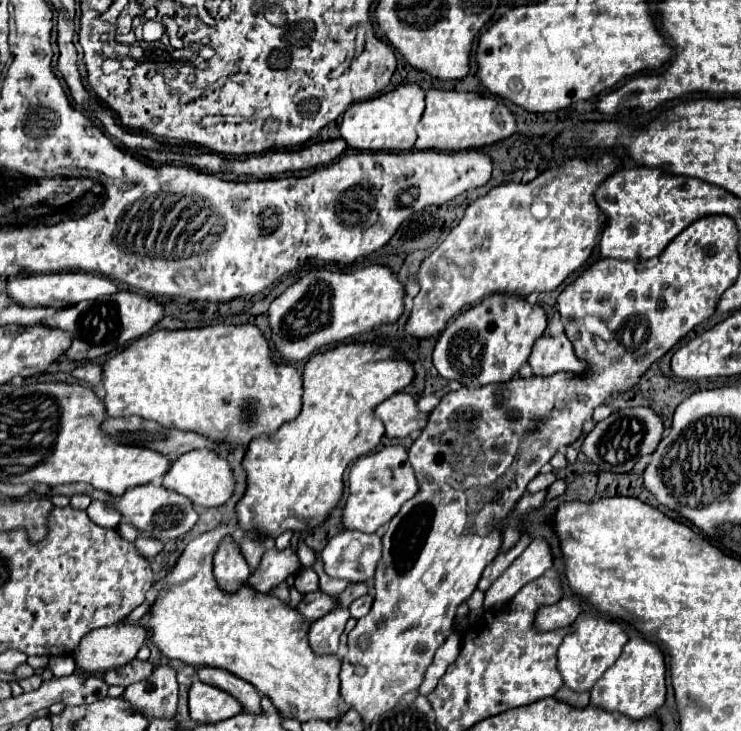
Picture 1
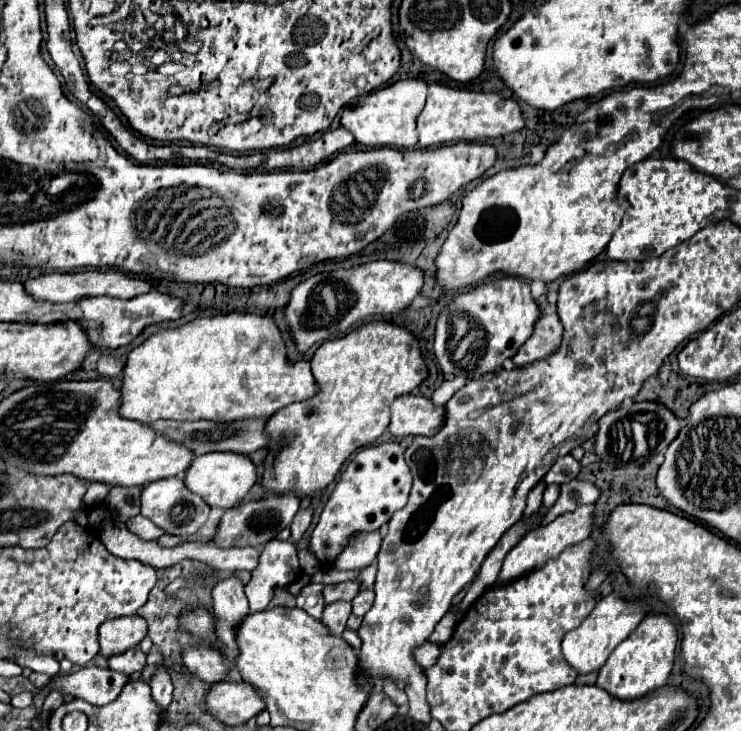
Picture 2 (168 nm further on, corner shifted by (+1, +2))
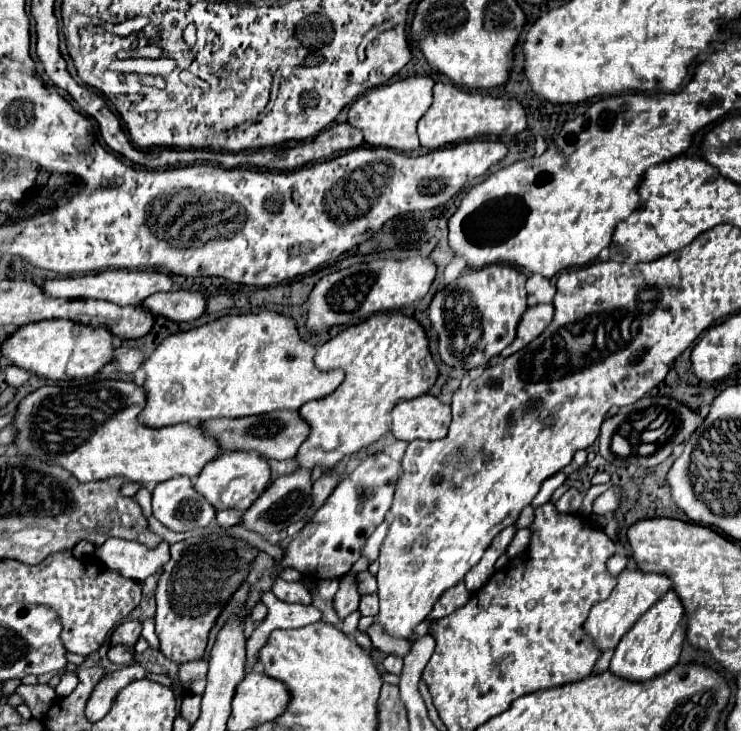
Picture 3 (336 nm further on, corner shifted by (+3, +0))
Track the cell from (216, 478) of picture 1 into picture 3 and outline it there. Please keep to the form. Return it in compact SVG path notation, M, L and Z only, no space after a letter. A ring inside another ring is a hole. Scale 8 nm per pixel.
M232 451L232 453L222 453L218 459L210 461L202 469L202 473L196 477L194 487L218 511L220 509L246 511L260 497L260 493L268 487L270 477L272 477L270 465L260 453L254 453L254 451Z

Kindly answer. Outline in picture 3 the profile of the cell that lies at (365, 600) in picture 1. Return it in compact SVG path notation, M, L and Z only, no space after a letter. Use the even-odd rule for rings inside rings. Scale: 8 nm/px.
M378 593L364 595L364 597L360 599L358 611L360 611L362 615L372 615L372 617L376 617L376 615L378 615Z

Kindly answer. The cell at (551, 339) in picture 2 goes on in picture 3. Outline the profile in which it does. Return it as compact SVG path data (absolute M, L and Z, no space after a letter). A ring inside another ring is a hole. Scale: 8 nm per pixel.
M538 303L534 307L528 307L520 317L516 339L500 353L500 357L510 357L512 353L524 349L532 339L536 339L548 327L552 315L554 315L554 307L550 303Z

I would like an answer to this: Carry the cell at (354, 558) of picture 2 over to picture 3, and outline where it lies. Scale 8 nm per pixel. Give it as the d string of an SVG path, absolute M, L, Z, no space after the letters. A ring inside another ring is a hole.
M388 515L386 519L384 519L384 523L368 537L368 543L364 545L364 551L362 551L362 557L366 557L368 561L374 561L374 559L378 559L378 553L380 553L380 545L382 545L382 541L384 541L384 537L386 537L386 533L388 533L388 527L390 527L390 523L392 523L392 515Z

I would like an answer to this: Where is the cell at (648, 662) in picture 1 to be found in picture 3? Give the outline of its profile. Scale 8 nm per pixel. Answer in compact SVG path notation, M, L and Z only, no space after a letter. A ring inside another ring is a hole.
M670 589L664 597L658 599L658 603L654 603L652 609L648 609L640 617L640 621L634 623L634 627L618 643L610 663L610 671L630 681L646 681L660 673L666 673L678 663L684 637L686 637L684 607L680 597Z

